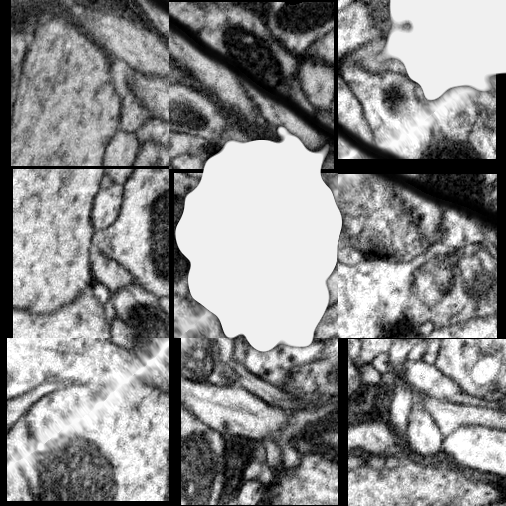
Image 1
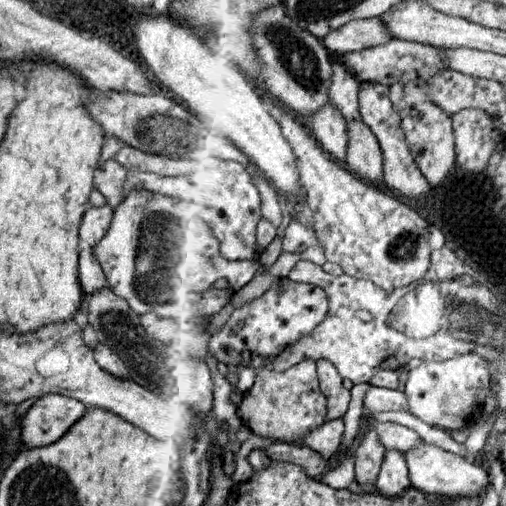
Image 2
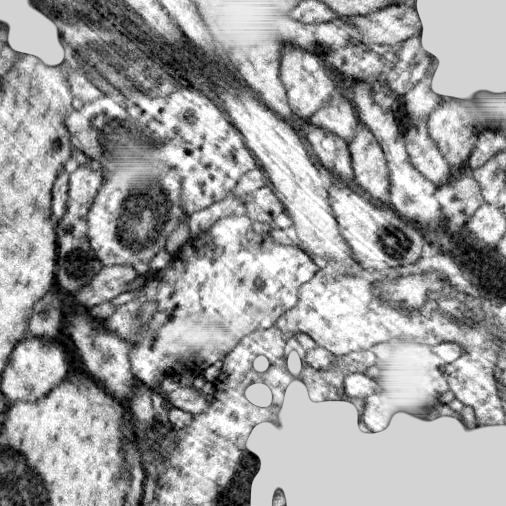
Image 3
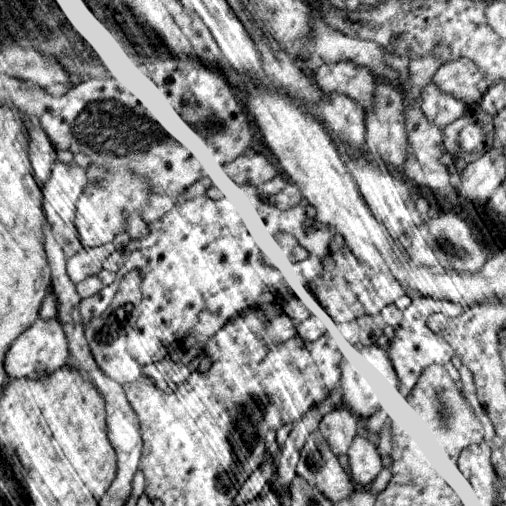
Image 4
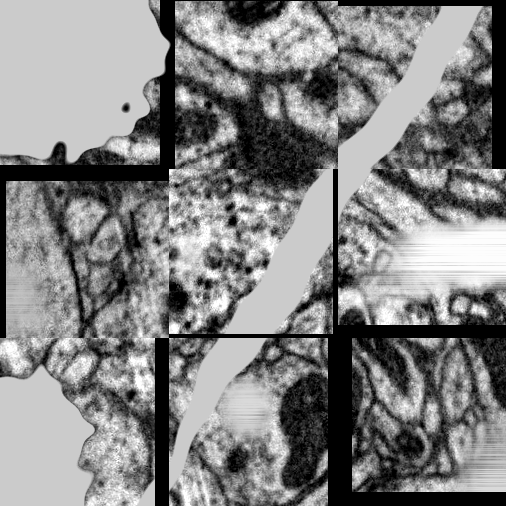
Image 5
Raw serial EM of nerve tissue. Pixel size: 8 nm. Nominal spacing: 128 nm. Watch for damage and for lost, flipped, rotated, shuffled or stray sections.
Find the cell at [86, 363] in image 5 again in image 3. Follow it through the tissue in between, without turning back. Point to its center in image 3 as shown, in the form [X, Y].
[36, 364]

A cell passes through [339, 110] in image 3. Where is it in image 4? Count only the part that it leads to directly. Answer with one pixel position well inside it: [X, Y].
[342, 77]

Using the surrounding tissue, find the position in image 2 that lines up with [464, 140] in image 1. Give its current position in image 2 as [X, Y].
[483, 150]

